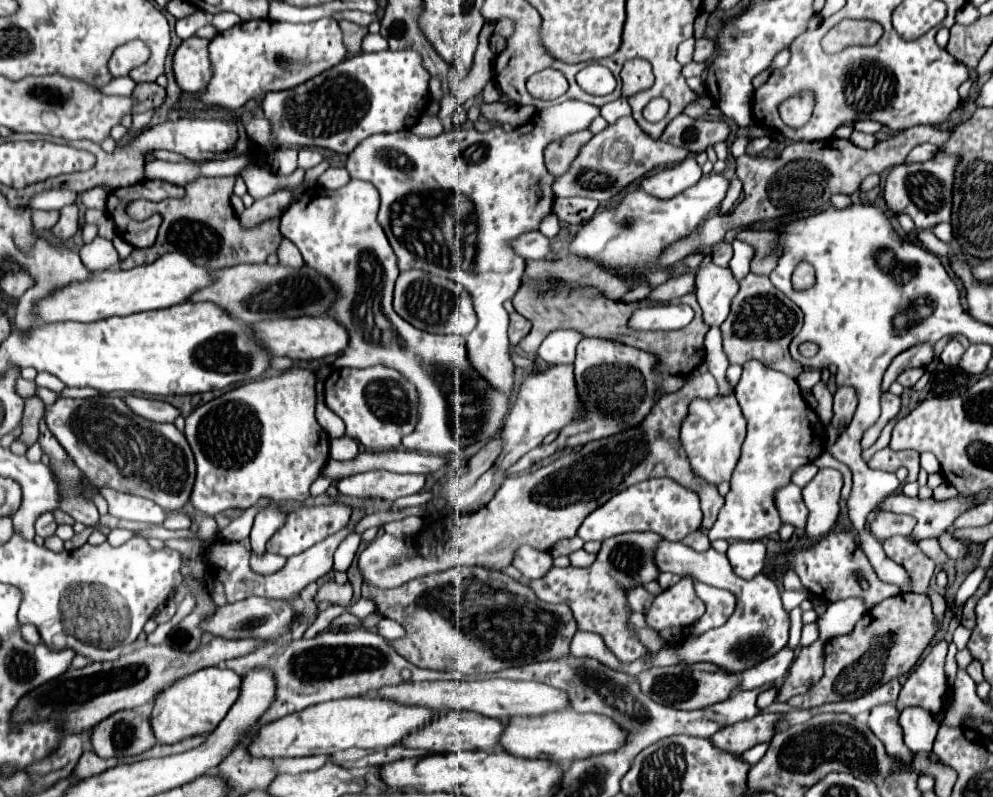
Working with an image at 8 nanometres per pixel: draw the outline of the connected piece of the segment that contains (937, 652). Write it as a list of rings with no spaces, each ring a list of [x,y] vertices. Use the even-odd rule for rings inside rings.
[[[938,640],[928,656],[914,668],[914,672],[904,682],[900,696],[896,700],[898,712],[910,706],[920,706],[932,716],[938,716],[946,708],[946,696],[950,694],[950,684],[944,672],[948,642]]]

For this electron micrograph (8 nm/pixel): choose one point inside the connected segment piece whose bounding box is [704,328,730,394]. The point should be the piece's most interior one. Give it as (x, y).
(714, 355)

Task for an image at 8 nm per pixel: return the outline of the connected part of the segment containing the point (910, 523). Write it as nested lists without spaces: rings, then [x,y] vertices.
[[[878,512],[876,520],[870,524],[870,532],[878,540],[886,540],[886,538],[896,536],[896,534],[910,536],[914,526],[916,526],[916,520],[912,516],[896,514],[896,512]]]

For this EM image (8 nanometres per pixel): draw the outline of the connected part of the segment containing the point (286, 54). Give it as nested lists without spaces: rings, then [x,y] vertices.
[[[270,18],[240,22],[232,26],[230,30],[216,34],[214,40],[210,40],[210,60],[214,64],[214,76],[208,84],[208,90],[202,94],[202,100],[208,104],[222,106],[222,108],[238,110],[248,100],[254,100],[268,92],[296,88],[312,80],[314,76],[330,70],[334,64],[340,64],[342,60],[346,60],[346,56],[348,56],[348,50],[342,40],[342,30],[334,18],[316,20],[310,24],[286,24],[286,22],[276,22]]]

